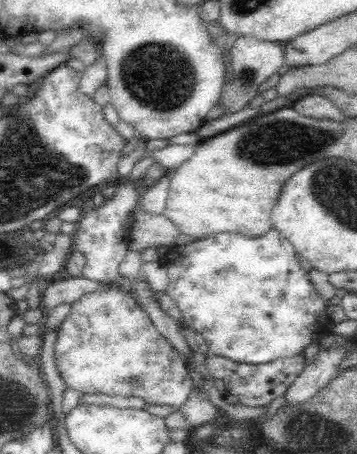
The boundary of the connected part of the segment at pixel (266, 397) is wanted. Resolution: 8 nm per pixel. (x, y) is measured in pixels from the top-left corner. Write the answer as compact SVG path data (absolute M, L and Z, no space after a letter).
M210 350L205 354L205 365L213 379L221 398L232 406L259 407L270 404L273 400L283 397L291 383L295 381L306 366L305 357L299 354L293 357L277 358L269 363L253 365L239 363Z

